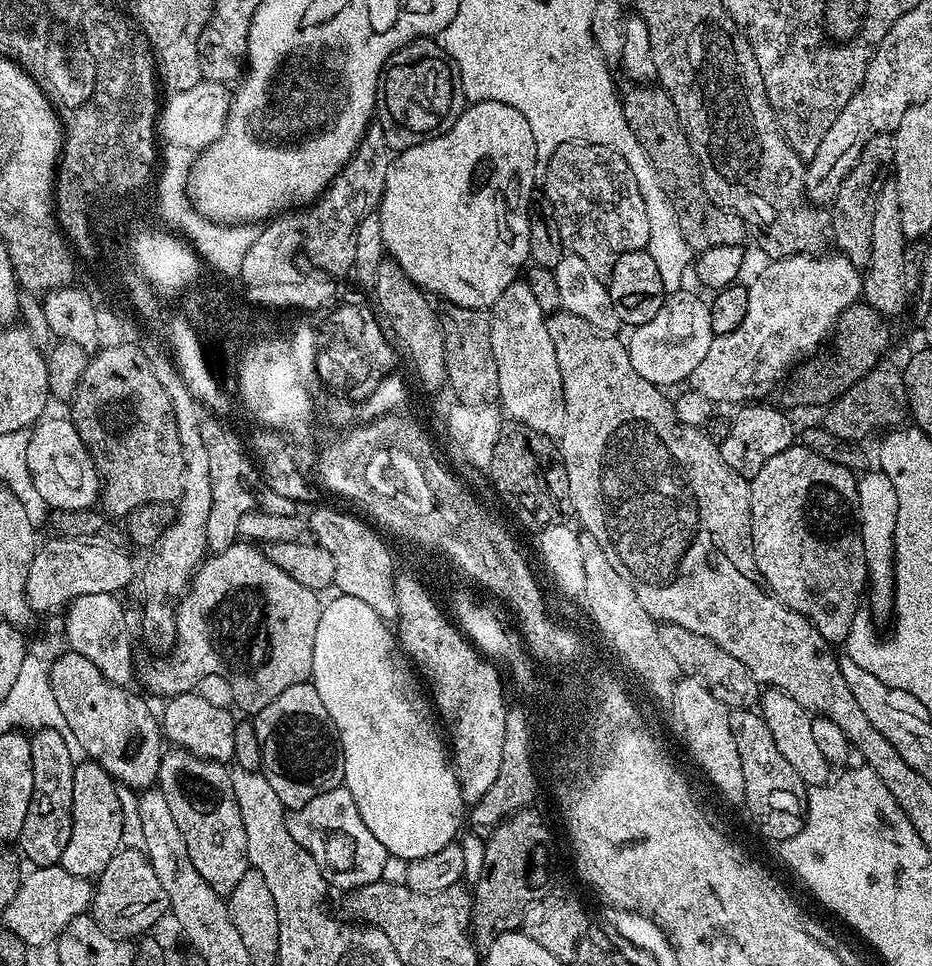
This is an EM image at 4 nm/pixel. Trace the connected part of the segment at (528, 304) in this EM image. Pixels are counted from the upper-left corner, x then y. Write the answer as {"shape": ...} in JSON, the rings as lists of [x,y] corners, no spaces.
{"shape":[[[518,278],[506,286],[502,298],[492,304],[490,315],[492,329],[487,329],[486,334],[498,366],[498,400],[503,411],[515,423],[530,426],[530,430],[538,430],[538,434],[558,438],[564,430],[566,418],[562,374],[558,370],[554,342],[550,342],[546,313],[534,299],[527,279]]]}

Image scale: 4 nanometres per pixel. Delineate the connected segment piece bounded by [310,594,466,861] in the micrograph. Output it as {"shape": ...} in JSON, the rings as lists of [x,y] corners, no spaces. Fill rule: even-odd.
{"shape":[[[343,594],[333,595],[333,600],[323,605],[318,618],[318,634],[314,634],[314,662],[312,663],[312,675],[310,683],[318,690],[318,698],[326,706],[326,714],[334,722],[337,732],[340,733],[340,745],[344,751],[344,782],[343,787],[350,790],[354,802],[358,806],[358,814],[362,814],[362,822],[366,822],[370,834],[382,842],[382,846],[390,856],[397,856],[403,860],[417,860],[426,858],[426,854],[435,854],[442,850],[442,846],[453,843],[457,839],[456,831],[460,828],[460,819],[466,816],[466,805],[460,793],[460,783],[456,777],[456,770],[452,766],[449,749],[446,740],[432,729],[428,721],[428,708],[430,712],[430,700],[425,689],[418,683],[417,673],[414,671],[409,659],[404,655],[393,629],[359,598],[350,598]]]}

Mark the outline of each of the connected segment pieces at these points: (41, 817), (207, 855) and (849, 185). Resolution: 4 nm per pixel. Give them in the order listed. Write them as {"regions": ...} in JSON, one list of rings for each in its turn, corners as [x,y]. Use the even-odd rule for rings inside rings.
{"regions":[[[[37,727],[31,733],[30,756],[34,770],[34,790],[26,810],[26,822],[22,822],[18,847],[24,851],[32,868],[49,868],[60,863],[62,850],[66,850],[66,842],[70,842],[77,761],[70,746],[66,746],[66,738],[62,738],[58,730],[42,727]]],[[[172,746],[160,757],[156,784],[159,792],[166,798],[166,806],[170,806],[170,814],[174,814],[174,823],[182,833],[186,850],[190,850],[190,862],[194,862],[194,870],[198,870],[198,874],[206,878],[206,886],[210,886],[210,890],[227,898],[250,869],[246,850],[246,826],[242,826],[242,810],[238,810],[238,798],[234,798],[231,771],[219,760],[204,760],[201,756],[190,754],[185,748]]],[[[880,132],[862,150],[860,160],[846,174],[838,194],[830,205],[834,244],[841,255],[847,257],[854,267],[864,270],[870,262],[870,226],[874,226],[874,208],[882,186],[886,183],[884,164],[892,164],[894,158],[894,136],[890,132]]]]}

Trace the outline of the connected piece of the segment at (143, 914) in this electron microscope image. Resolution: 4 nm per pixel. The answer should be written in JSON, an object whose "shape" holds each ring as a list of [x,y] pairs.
{"shape":[[[121,847],[120,851],[114,854],[114,858],[110,858],[106,870],[102,870],[102,874],[94,884],[90,915],[98,922],[98,926],[102,926],[102,930],[117,938],[133,938],[132,936],[140,938],[151,933],[148,931],[163,916],[167,917],[169,912],[166,889],[162,886],[162,882],[158,882],[158,874],[154,874],[154,866],[150,866],[147,855],[138,848]]]}

